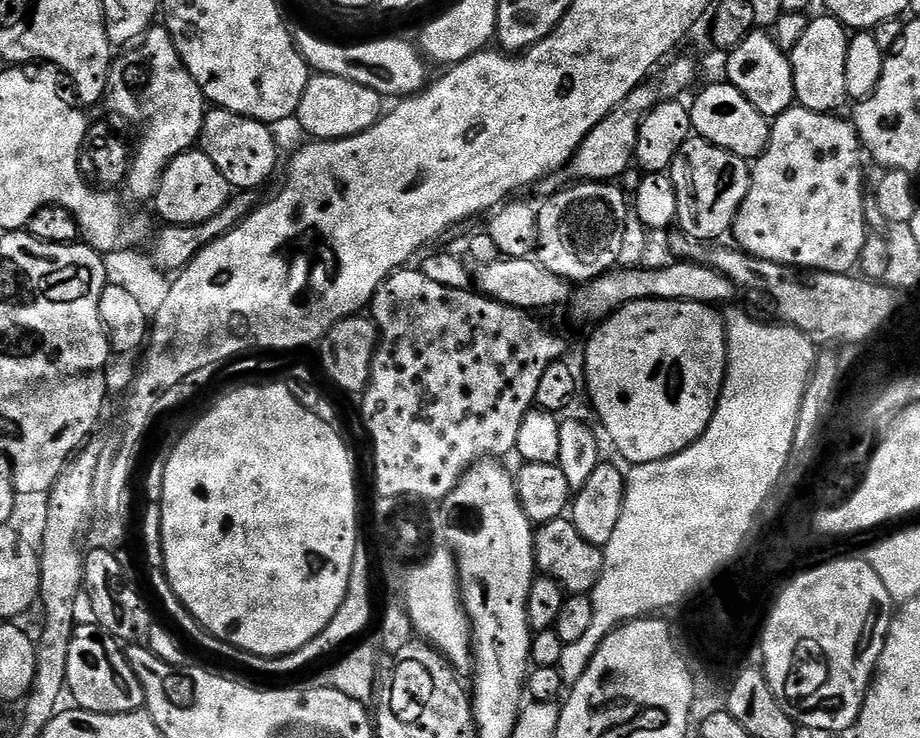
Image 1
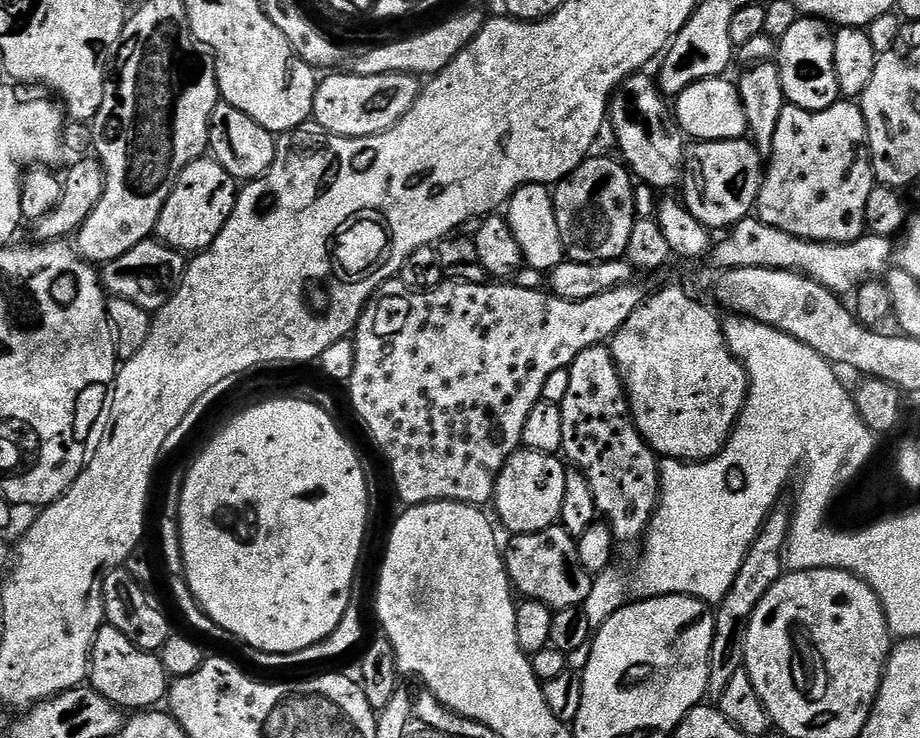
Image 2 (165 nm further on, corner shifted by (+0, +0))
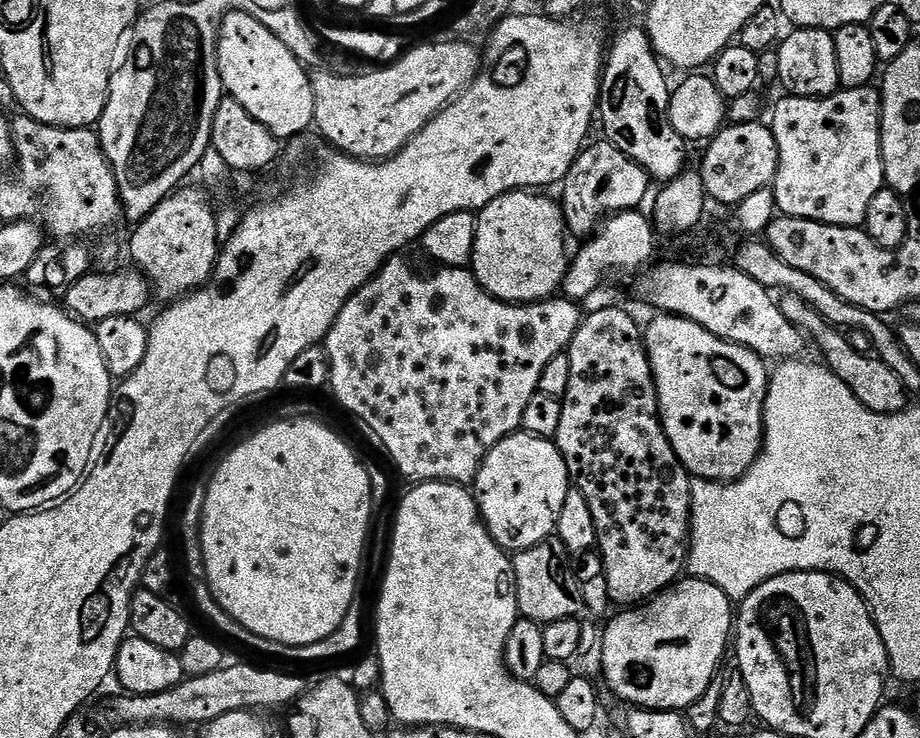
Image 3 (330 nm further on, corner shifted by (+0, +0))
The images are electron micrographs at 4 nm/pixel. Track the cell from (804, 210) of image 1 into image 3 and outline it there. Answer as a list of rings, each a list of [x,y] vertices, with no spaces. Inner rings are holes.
[[[875,87],[866,88],[845,88],[837,90],[830,96],[793,96],[785,95],[785,100],[780,100],[776,104],[776,109],[772,112],[770,127],[776,145],[780,151],[778,158],[778,170],[774,181],[774,195],[776,207],[783,215],[802,218],[803,220],[813,220],[823,224],[833,224],[834,226],[846,226],[847,228],[858,228],[863,225],[866,218],[866,210],[870,210],[870,201],[874,199],[874,194],[878,194],[881,188],[885,187],[884,179],[884,155],[882,154],[882,142],[880,141],[880,93]]]

